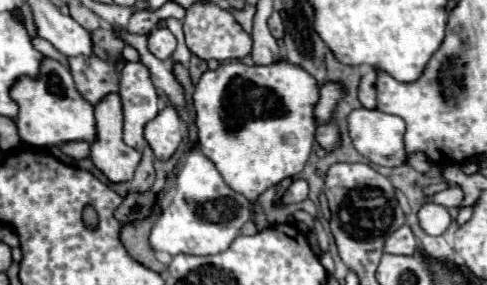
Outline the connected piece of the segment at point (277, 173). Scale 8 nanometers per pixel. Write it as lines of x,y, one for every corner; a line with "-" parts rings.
288,61
274,65
244,65
244,63
220,63
218,69
206,71
194,91
198,145
202,153
216,165
224,181
250,201
264,193
268,187
280,183
286,177
298,175
312,151
314,143
314,115
312,109
318,101
316,79
302,67

